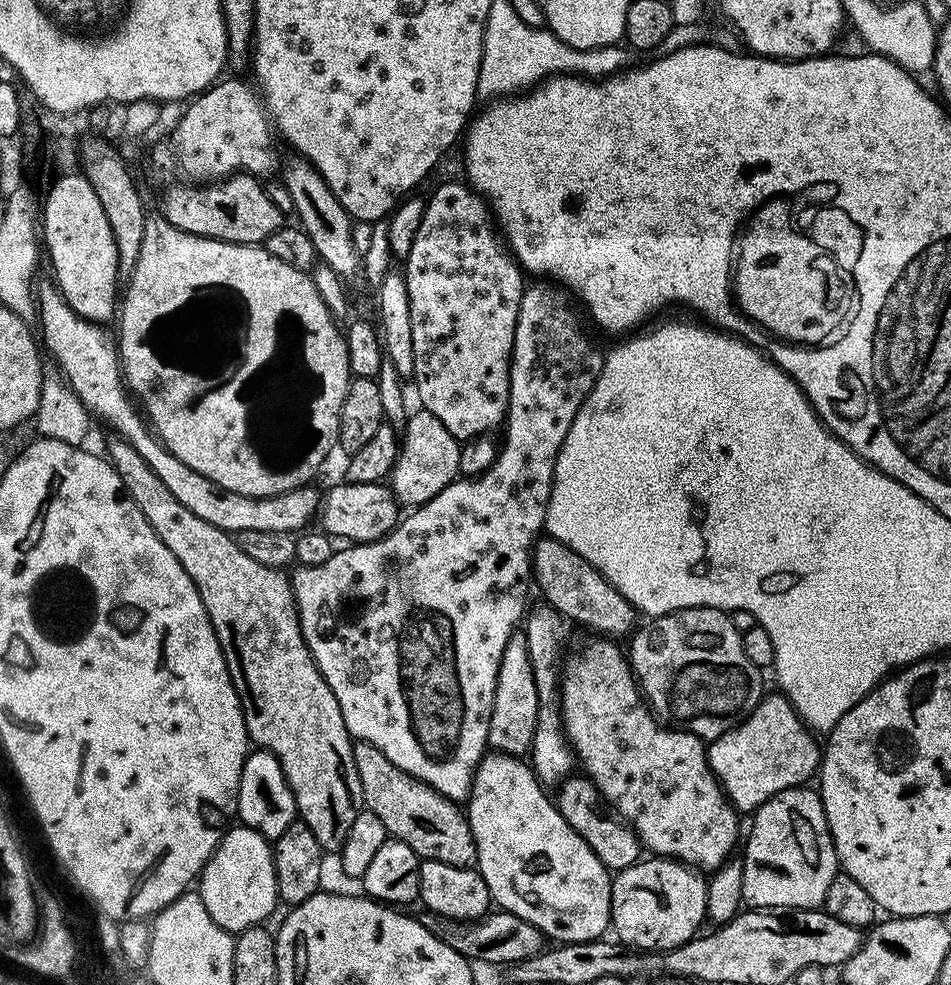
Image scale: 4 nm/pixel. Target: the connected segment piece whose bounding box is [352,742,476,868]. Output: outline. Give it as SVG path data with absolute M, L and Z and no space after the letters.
M363 742L353 743L352 757L362 786L364 808L373 812L382 821L382 826L386 826L391 839L406 842L406 846L410 846L410 850L414 850L414 854L418 854L421 861L446 862L450 866L459 868L471 868L475 865L474 834L468 825L465 809L457 801L447 800L441 792L434 790L426 782L422 782L411 776L406 770L394 766L394 762L390 762L390 758L386 758L386 754L382 754L382 750L378 750L378 746L370 746Z

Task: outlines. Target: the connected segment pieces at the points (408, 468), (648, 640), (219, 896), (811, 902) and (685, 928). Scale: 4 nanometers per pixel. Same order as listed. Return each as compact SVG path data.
M416 410L409 415L400 440L400 453L396 455L396 464L392 468L390 487L401 505L419 506L433 500L445 486L461 475L459 470L459 454L461 441L456 440L434 418L434 414Z
M683 608L677 612L671 612L665 616L657 616L647 621L648 625L637 627L631 633L630 641L632 645L627 645L626 655L632 666L632 675L635 676L637 684L640 685L641 693L648 705L652 709L657 720L665 725L679 728L681 732L689 732L698 737L699 740L711 742L718 739L722 734L726 734L731 728L735 728L740 721L745 720L758 706L758 702L763 700L766 695L764 680L761 669L746 658L746 650L742 650L742 634L734 626L731 615L718 608Z
M235 826L225 831L212 857L204 863L198 877L198 891L206 914L227 932L239 934L263 925L278 905L273 845L256 829Z
M801 786L780 791L753 813L752 829L747 829L743 841L744 877L742 878L743 903L752 910L820 910L824 907L826 890L838 875L836 847L828 829L825 810L819 793Z
M647 859L612 876L610 928L613 933L616 931L615 939L627 947L646 952L669 952L701 931L700 923L705 923L707 914L708 880L679 860Z

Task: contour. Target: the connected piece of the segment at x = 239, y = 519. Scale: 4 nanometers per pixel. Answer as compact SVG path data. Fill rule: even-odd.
M55 283L40 284L35 289L35 298L39 305L38 327L40 326L39 335L42 337L43 347L47 355L49 352L56 359L57 366L64 371L62 376L67 385L93 417L101 416L116 431L113 433L119 439L134 446L134 450L138 450L138 454L146 458L146 466L150 466L150 470L154 470L154 474L162 478L166 490L170 490L170 494L174 494L174 498L178 498L178 502L182 502L186 510L192 511L197 518L202 518L202 522L210 522L210 526L218 526L218 530L229 534L244 530L296 534L307 529L311 520L313 523L317 519L322 496L312 486L295 488L281 496L243 496L210 482L210 478L198 474L198 470L190 470L186 462L179 460L172 451L164 447L149 428L145 417L138 411L122 375L117 341L108 337L107 327L79 316L69 306L64 293Z

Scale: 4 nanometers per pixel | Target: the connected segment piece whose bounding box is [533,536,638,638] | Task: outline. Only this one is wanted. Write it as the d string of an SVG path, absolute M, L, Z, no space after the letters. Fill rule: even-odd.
M549 536L539 537L533 547L533 581L544 594L545 603L559 612L565 621L585 624L597 637L627 637L637 627L638 613L622 594L582 554L570 550Z

